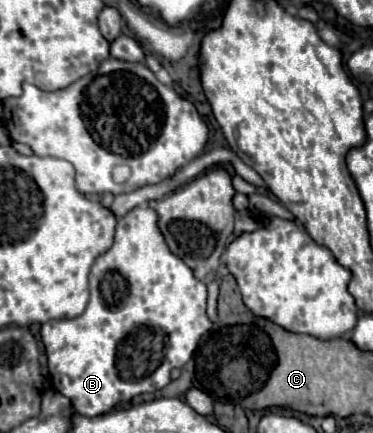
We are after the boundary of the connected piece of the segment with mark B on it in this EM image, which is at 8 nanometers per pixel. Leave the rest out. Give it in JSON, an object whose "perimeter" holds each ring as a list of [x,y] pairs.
{"perimeter":[[[134,207],[116,227],[112,247],[96,259],[90,271],[90,303],[80,317],[58,319],[42,325],[42,343],[48,355],[48,369],[54,387],[72,401],[84,417],[104,415],[118,403],[128,403],[140,393],[152,393],[170,383],[170,371],[184,367],[198,347],[198,341],[212,329],[206,317],[206,283],[198,281],[190,267],[170,253],[158,231],[158,215],[152,207]]]}

